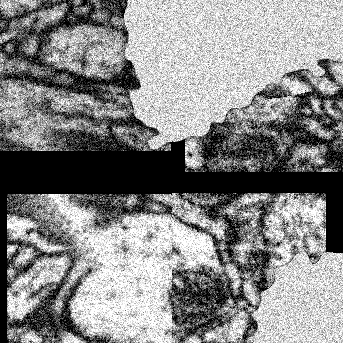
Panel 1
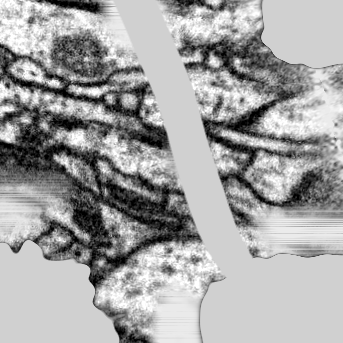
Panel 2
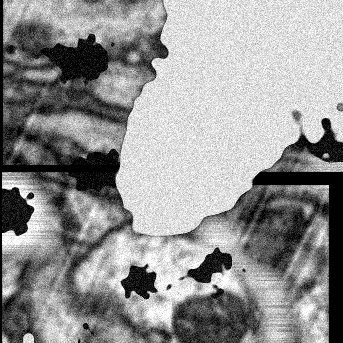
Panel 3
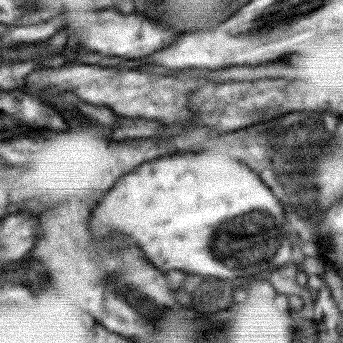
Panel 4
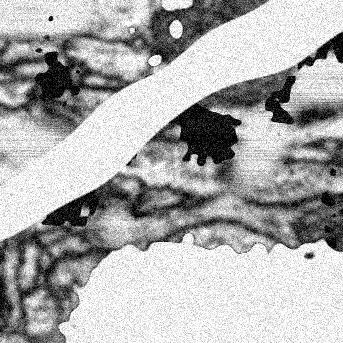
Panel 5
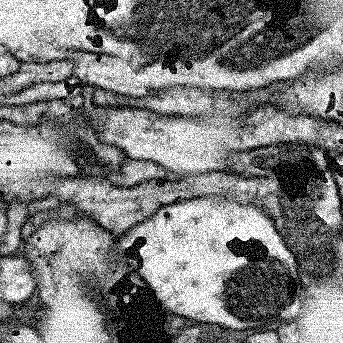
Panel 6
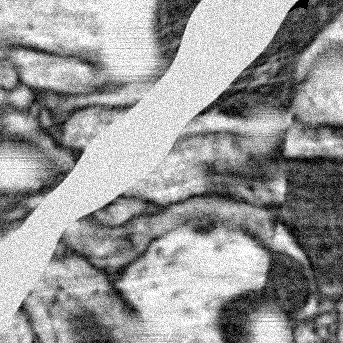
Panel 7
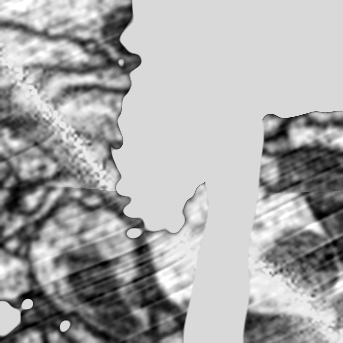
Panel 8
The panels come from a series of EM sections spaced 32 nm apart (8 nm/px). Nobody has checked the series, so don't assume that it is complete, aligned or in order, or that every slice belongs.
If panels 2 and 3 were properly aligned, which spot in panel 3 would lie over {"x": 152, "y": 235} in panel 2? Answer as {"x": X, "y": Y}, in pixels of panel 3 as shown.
{"x": 123, "y": 217}

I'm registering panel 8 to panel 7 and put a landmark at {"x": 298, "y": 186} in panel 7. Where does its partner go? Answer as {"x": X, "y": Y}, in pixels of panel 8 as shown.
{"x": 294, "y": 172}

